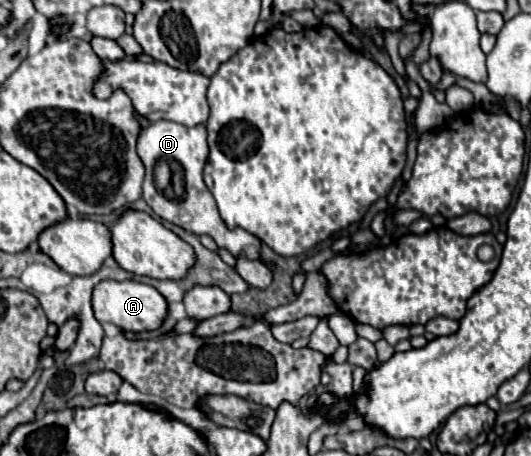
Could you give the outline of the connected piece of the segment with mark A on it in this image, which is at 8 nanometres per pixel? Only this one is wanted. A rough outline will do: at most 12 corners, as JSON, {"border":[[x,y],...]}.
{"border":[[102,281],[92,295],[100,323],[154,331],[168,301],[138,281]]}

